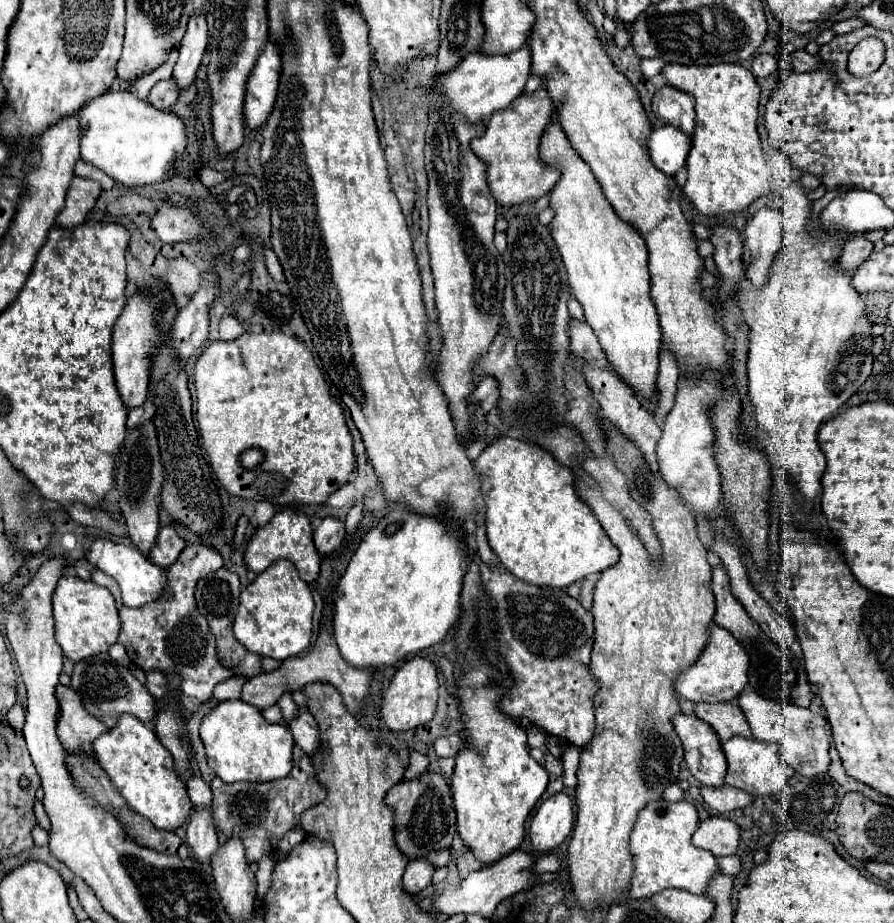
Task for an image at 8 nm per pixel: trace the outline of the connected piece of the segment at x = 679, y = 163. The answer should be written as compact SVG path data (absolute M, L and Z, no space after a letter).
M671 125L653 129L649 137L649 153L653 165L669 175L675 175L685 165L691 147L693 147L691 137Z

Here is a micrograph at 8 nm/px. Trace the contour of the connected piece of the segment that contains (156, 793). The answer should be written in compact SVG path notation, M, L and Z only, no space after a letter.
M125 713L119 719L119 727L113 727L109 733L97 737L93 751L95 761L105 769L131 809L147 817L159 829L175 831L185 823L193 807L187 795L187 785L179 777L179 771L175 771L173 755L163 749L153 729L143 725L137 717Z

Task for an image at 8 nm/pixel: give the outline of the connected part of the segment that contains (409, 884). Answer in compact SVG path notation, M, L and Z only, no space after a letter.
M419 857L419 859L409 861L409 865L405 869L405 875L403 875L405 889L413 895L421 893L427 885L431 885L433 873L435 873L435 867L429 863L429 859Z

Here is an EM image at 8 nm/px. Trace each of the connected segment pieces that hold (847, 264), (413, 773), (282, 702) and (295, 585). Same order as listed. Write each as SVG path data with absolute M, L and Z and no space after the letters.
M855 235L853 239L847 241L847 245L839 257L839 267L841 269L859 267L869 257L871 251L873 251L873 241L869 241L865 235Z
M413 751L413 753L411 753L409 771L405 771L405 779L419 777L419 775L425 771L425 767L427 767L427 765L429 765L429 759L427 759L427 755L423 755L423 753L419 753L419 751Z
M283 695L283 697L279 699L279 703L277 703L277 705L281 707L285 721L289 721L291 717L295 717L295 709L297 709L297 705L295 705L295 701L291 699L291 695Z
M281 559L271 563L263 573L257 575L253 583L247 585L245 591L241 591L233 631L249 651L285 661L309 647L313 633L313 609L315 603L309 585L299 579L291 561Z

